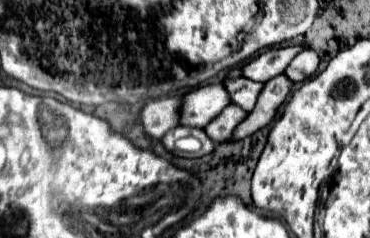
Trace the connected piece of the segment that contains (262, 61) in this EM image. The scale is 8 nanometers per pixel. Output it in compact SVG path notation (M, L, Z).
M289 45L289 47L263 51L255 61L249 61L243 67L243 77L265 83L265 81L281 75L285 71L285 67L289 67L289 63L293 61L293 55L297 55L303 49L307 49L307 45Z

